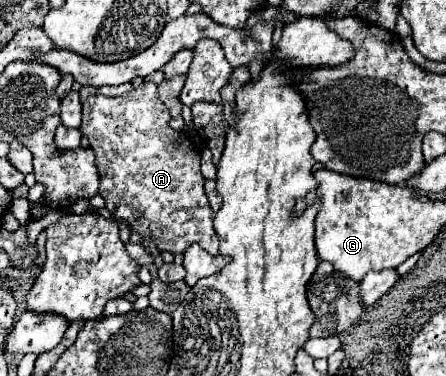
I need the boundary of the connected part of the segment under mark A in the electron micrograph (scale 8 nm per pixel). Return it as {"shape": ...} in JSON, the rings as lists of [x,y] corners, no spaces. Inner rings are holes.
{"shape":[[[143,83],[141,87],[119,97],[91,95],[85,99],[79,131],[89,139],[95,153],[95,165],[99,169],[99,195],[105,199],[105,207],[117,221],[127,223],[131,231],[143,237],[153,237],[159,253],[185,253],[193,243],[199,243],[207,253],[219,255],[219,237],[213,229],[213,211],[209,207],[203,189],[205,179],[199,169],[201,151],[185,131],[171,129],[169,121],[171,115],[159,101],[155,83]]]}

